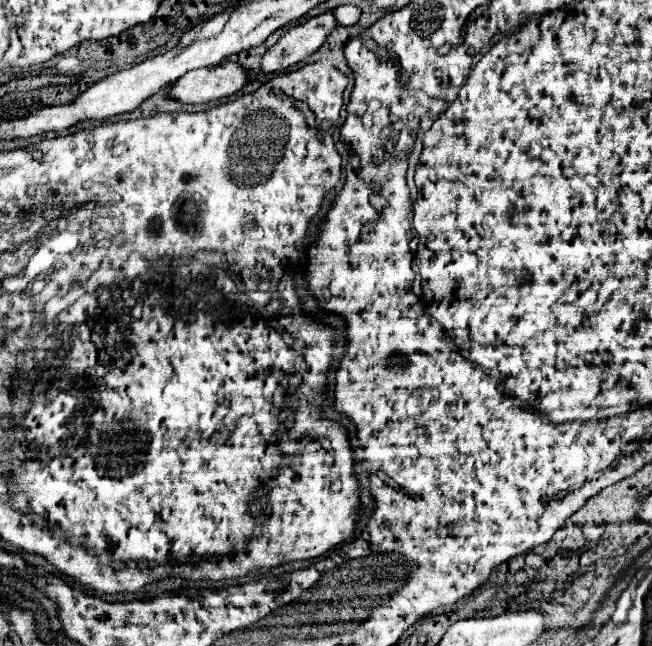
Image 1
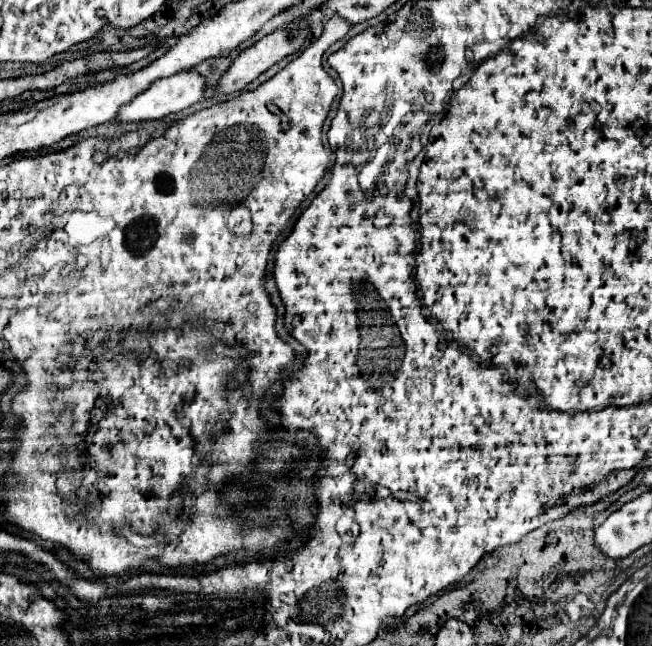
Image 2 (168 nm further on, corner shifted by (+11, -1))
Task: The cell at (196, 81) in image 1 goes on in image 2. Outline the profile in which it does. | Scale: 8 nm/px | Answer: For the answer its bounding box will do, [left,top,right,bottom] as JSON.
[117,71,207,123]

